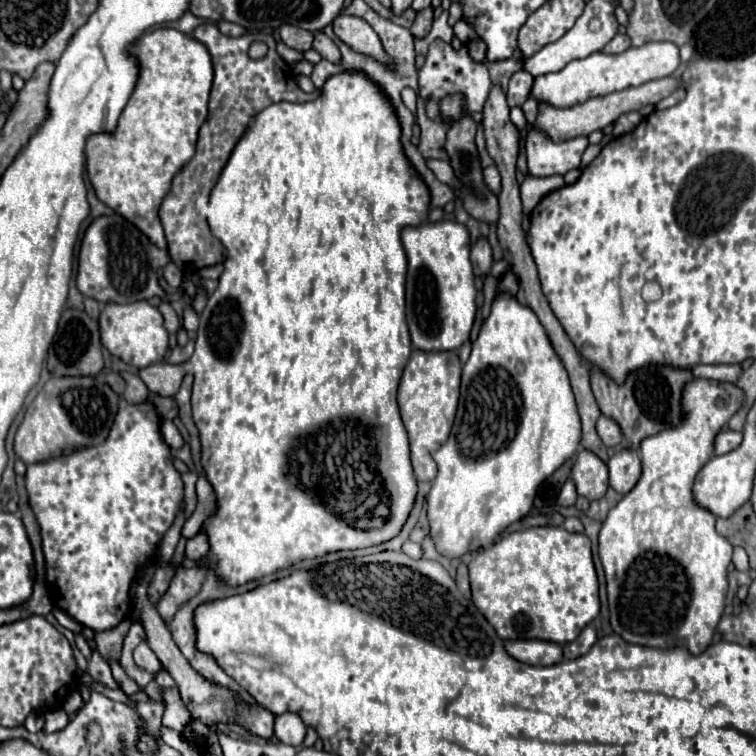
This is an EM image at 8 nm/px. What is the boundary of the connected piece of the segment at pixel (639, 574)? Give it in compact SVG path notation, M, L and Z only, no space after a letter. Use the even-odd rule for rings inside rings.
M698 378L686 384L682 394L684 422L676 428L642 440L642 476L602 522L598 554L606 572L610 626L626 642L662 650L684 648L694 656L702 654L712 642L716 624L724 610L724 598L728 590L726 570L732 562L732 546L724 536L716 534L716 518L708 510L694 504L692 482L696 472L712 454L714 436L740 408L742 398L744 394L734 384Z

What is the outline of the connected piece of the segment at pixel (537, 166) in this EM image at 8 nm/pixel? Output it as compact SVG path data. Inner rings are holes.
M538 130L526 138L528 172L536 178L548 178L554 174L566 174L570 168L580 168L580 156L588 146L588 138L580 136L574 140L554 143Z

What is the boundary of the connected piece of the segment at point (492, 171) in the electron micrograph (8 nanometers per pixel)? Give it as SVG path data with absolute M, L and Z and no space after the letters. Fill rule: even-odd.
M488 166L488 168L484 170L484 182L490 186L490 190L492 190L494 194L500 194L502 182L500 182L500 172L496 170L496 166Z

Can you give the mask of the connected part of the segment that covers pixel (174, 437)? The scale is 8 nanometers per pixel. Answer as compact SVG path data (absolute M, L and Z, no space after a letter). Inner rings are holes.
M164 420L164 424L162 424L162 436L164 436L164 440L166 440L166 444L170 448L182 448L182 444L184 444L182 434L180 434L180 430L176 428L176 424L172 420Z

